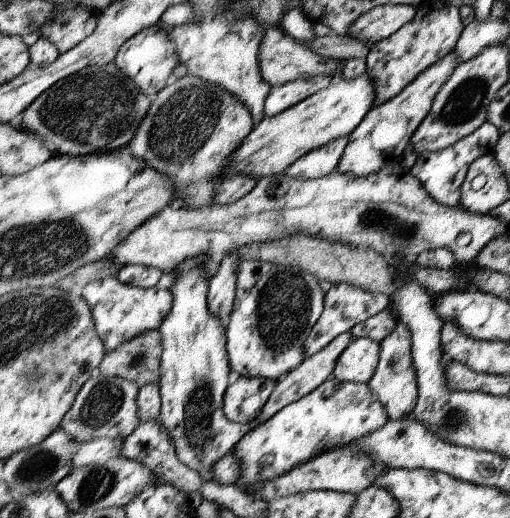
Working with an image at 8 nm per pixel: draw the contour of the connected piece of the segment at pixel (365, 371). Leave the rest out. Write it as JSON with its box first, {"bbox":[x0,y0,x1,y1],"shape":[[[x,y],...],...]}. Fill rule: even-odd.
{"bbox":[333,337,380,383],"shape":[[[359,337],[339,356],[333,377],[340,382],[369,383],[380,360],[380,343],[371,338]]]}

